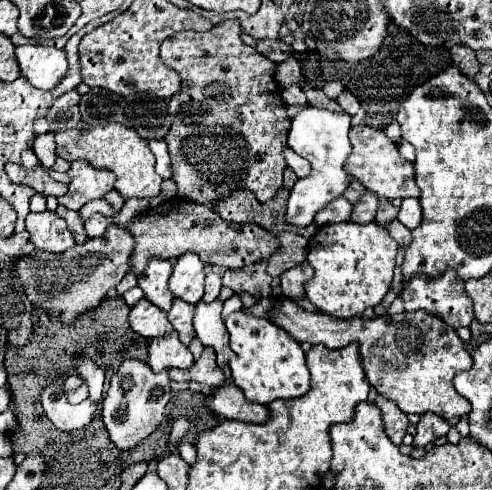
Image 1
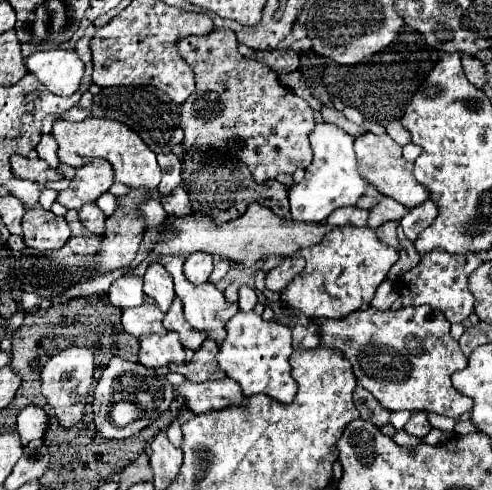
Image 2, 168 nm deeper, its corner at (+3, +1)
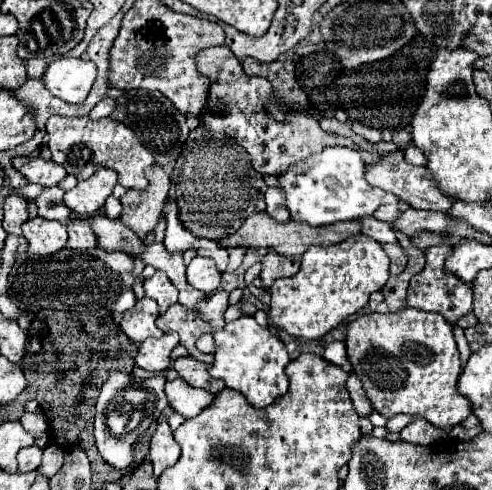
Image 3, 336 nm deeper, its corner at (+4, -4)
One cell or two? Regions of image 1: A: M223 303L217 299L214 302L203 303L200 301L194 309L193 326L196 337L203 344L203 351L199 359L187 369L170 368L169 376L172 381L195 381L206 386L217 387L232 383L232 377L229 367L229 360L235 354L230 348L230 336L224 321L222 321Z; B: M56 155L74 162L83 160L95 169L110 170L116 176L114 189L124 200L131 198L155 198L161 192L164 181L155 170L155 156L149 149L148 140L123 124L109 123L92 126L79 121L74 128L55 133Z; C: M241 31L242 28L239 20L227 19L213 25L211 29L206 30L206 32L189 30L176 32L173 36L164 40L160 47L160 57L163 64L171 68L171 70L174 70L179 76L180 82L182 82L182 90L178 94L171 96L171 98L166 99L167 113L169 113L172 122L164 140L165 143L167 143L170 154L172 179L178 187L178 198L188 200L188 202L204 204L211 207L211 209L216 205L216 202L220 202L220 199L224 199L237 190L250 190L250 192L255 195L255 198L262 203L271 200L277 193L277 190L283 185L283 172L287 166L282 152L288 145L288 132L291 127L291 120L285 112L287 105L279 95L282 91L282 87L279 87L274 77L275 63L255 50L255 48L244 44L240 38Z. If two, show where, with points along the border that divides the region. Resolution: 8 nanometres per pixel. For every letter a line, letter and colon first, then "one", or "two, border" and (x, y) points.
A: two, border (204, 347), (209, 346), (214, 351), (216, 364), (223, 373), (224, 384)
B: one
C: one

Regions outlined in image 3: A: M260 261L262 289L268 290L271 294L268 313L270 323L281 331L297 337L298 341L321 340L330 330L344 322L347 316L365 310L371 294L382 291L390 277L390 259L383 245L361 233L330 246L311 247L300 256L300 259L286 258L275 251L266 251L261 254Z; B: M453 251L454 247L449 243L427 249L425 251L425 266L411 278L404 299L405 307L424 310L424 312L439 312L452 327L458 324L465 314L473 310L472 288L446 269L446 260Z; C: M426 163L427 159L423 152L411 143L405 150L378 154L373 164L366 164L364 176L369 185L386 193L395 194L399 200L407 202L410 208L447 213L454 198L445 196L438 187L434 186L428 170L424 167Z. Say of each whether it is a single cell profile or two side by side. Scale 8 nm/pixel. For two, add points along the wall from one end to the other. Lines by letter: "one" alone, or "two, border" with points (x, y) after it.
A: two, border (300, 259), (299, 269), (293, 275), (277, 279), (268, 291)
B: one
C: two, border (402, 151), (403, 157), (407, 162), (423, 167)

